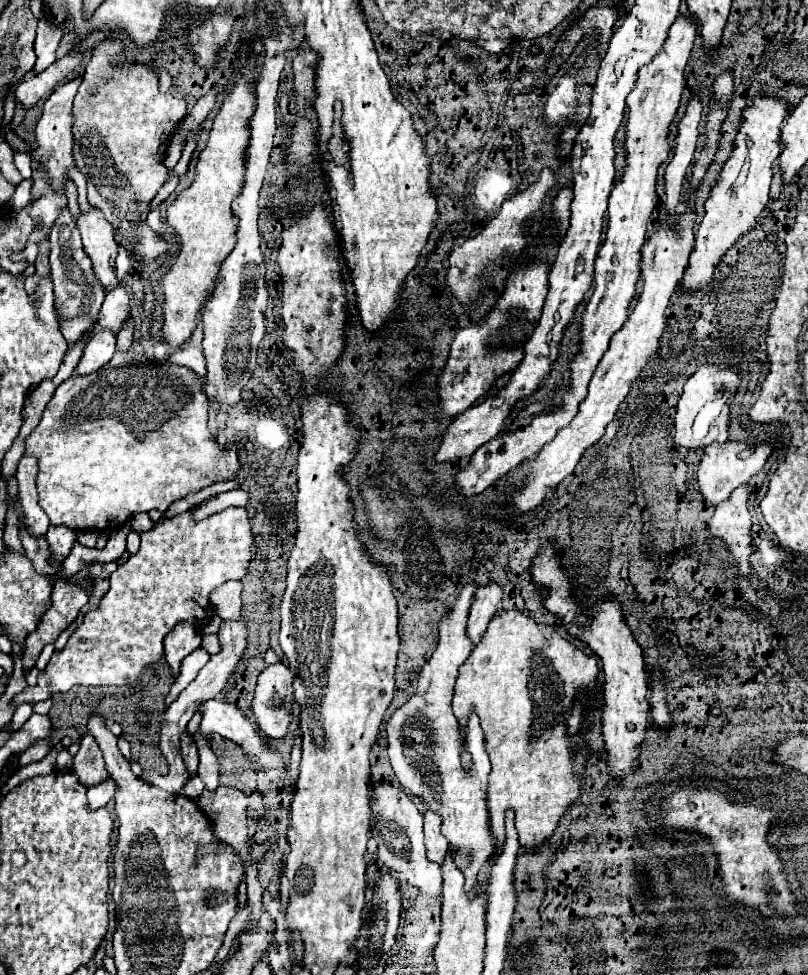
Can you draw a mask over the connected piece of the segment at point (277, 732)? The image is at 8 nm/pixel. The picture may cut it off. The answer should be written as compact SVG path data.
M269 665L257 681L253 713L257 725L271 739L283 739L289 735L293 699L293 673L287 665Z

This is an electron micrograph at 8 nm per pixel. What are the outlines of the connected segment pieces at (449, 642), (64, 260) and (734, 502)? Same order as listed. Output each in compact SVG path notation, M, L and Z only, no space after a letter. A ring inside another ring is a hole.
M467 583L461 589L455 605L441 617L439 643L419 673L417 693L387 721L387 753L395 777L411 795L419 797L429 811L441 815L441 833L449 841L451 859L465 875L469 897L473 897L477 891L479 867L485 865L485 861L489 861L495 853L495 837L491 837L487 813L487 777L491 771L491 761L483 749L483 731L475 713L469 715L467 731L461 731L451 709L457 671L473 649L465 629L475 589L477 583ZM463 751L471 755L469 769L465 769L461 763Z
M63 209L63 213L59 213L59 219L51 227L49 241L51 241L49 259L51 259L51 271L53 271L53 287L55 287L55 297L59 303L57 309L61 317L67 319L61 323L61 331L67 343L73 345L93 325L105 297L103 297L103 289L99 289L99 281L95 281L95 273L91 273L91 259L87 257L83 249L79 229L69 209Z
M741 485L739 489L735 489L731 493L731 497L723 503L717 505L715 509L715 515L713 519L709 521L709 529L715 537L723 539L729 547L729 551L741 551L743 557L749 557L745 555L745 551L753 553L753 539L751 539L751 513L749 513L749 507L747 507L747 501L749 501L749 495L751 495L751 485Z

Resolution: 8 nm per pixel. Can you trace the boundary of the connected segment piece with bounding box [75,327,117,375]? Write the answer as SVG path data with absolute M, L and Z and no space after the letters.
M99 327L91 341L85 345L85 353L75 369L75 373L79 375L89 375L97 369L101 369L103 365L107 365L115 353L115 333L111 333L109 329Z

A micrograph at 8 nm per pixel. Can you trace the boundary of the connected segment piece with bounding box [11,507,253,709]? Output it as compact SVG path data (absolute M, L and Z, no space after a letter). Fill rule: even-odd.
M227 507L219 513L205 517L203 521L193 519L193 509L175 515L175 517L161 517L151 531L141 533L141 547L137 553L129 555L129 559L111 573L111 587L103 595L101 605L89 613L85 613L83 625L71 635L69 643L55 651L47 669L39 673L35 687L25 687L19 695L13 697L11 707L17 709L23 703L39 703L57 693L67 693L73 685L83 687L103 687L103 685L129 685L137 681L141 671L157 663L165 657L163 639L167 633L173 631L177 623L191 623L197 629L213 617L213 609L209 603L209 595L213 589L223 585L225 581L241 581L251 563L251 547L253 547L253 533L251 523L247 517L245 507Z

